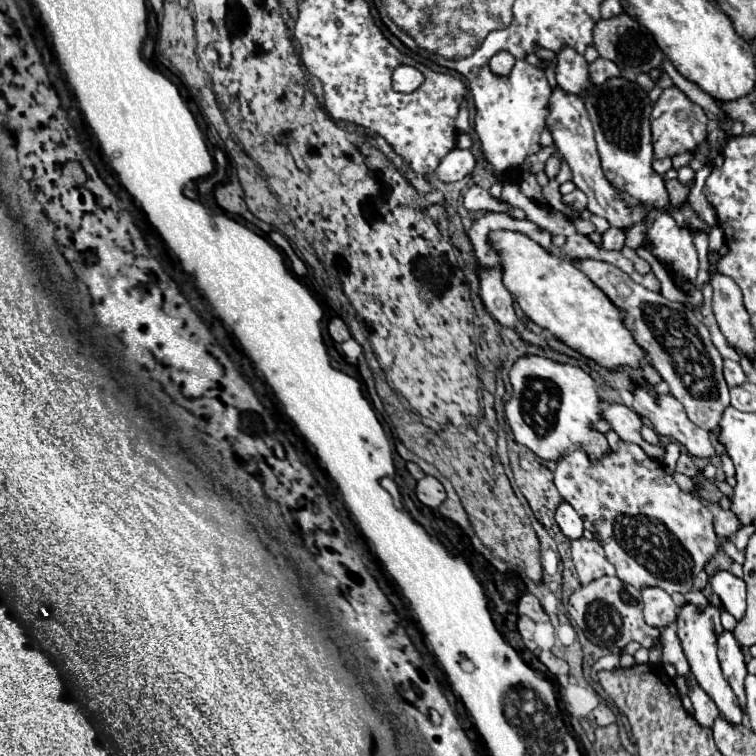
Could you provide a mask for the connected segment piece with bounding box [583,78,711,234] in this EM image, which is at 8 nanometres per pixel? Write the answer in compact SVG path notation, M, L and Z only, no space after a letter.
M613 78L607 80L603 86L591 86L589 92L583 96L585 108L589 112L593 130L595 130L595 140L597 140L597 150L601 156L601 166L607 176L607 180L617 188L629 192L635 200L663 210L675 218L675 222L681 228L687 228L691 232L711 232L711 226L699 218L699 214L689 206L681 204L679 208L673 208L669 202L665 178L661 178L653 170L653 146L651 146L651 100L647 92L625 78Z

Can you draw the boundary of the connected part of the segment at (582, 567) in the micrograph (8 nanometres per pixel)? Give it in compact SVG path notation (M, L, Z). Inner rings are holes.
M571 540L571 554L575 568L579 572L581 584L589 584L603 576L613 576L613 564L605 558L605 552L601 550L601 544L597 540Z

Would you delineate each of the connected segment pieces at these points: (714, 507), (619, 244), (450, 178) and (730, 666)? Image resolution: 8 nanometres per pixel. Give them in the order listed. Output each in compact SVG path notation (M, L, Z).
M711 504L709 508L711 508L711 512L713 512L715 532L717 532L719 536L733 538L735 532L739 530L739 518L737 518L731 510L723 510L719 504Z
M609 228L603 234L603 248L605 250L621 250L625 246L625 232L619 228Z
M451 150L439 164L439 168L435 170L437 178L443 182L457 182L461 178L465 178L467 174L471 174L475 168L475 158L469 150Z
M723 632L719 638L719 662L723 668L723 676L729 682L729 686L733 688L739 704L743 706L741 710L745 712L745 676L747 676L747 668L745 668L745 658L741 652L739 642L735 640L733 634Z

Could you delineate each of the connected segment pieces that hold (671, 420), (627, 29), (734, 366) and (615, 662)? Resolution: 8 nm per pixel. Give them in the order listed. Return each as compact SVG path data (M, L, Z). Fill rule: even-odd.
M635 388L633 396L635 396L635 400L633 400L633 410L635 410L639 416L647 416L647 418L653 422L653 426L655 426L655 430L657 430L659 434L669 436L671 440L677 440L677 442L683 446L683 450L689 452L691 456L701 456L701 458L713 458L713 456L715 456L711 432L701 430L697 424L693 424L693 422L687 418L681 402L677 402L671 394L663 396L663 398L657 402L657 400L655 400L655 390Z
M625 12L619 14L619 16L613 16L609 20L599 20L593 28L593 44L599 52L599 56L615 62L623 70L625 76L649 72L665 60L665 54L655 44L651 32L645 26L641 26L637 20L627 16Z
M725 360L723 374L725 374L725 380L727 380L729 388L735 388L735 386L741 386L743 382L747 382L747 376L743 374L741 366L737 362L733 362L733 360Z
M611 652L609 655L600 658L592 666L592 677L597 679L597 673L601 670L613 670L620 667L620 655L618 652Z

